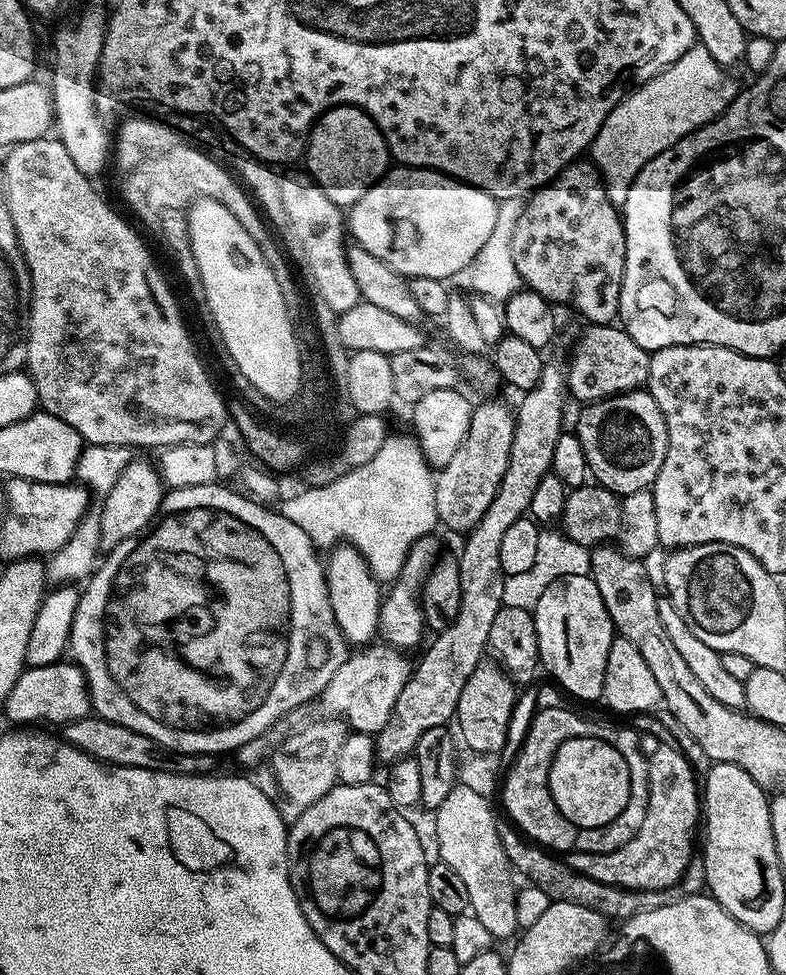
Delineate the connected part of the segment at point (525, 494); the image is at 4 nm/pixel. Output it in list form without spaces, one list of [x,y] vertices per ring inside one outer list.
[[[545,363],[542,378],[523,393],[520,400],[520,409],[515,409],[516,429],[514,442],[510,446],[510,462],[506,466],[506,474],[498,486],[498,494],[494,494],[494,502],[482,514],[482,518],[472,527],[472,531],[463,537],[464,549],[458,552],[460,565],[460,606],[458,614],[451,626],[445,632],[435,637],[436,641],[424,652],[424,657],[415,661],[412,677],[406,682],[402,694],[398,694],[398,702],[394,702],[394,710],[381,732],[375,733],[376,758],[381,765],[391,766],[405,758],[411,757],[416,750],[418,738],[426,734],[426,730],[443,728],[455,717],[458,706],[458,694],[462,694],[462,686],[466,686],[466,678],[474,674],[474,670],[485,659],[490,626],[498,610],[506,603],[504,597],[504,583],[506,577],[502,570],[502,537],[506,530],[514,526],[514,522],[522,519],[528,512],[530,500],[534,498],[534,490],[538,490],[538,482],[552,471],[554,446],[558,442],[564,424],[564,396],[566,400],[566,368],[563,363]]]

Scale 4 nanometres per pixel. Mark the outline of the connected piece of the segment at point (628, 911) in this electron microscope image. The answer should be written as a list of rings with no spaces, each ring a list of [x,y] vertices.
[[[497,819],[496,824],[498,838],[501,839],[511,867],[519,875],[521,872],[529,885],[541,888],[552,902],[561,900],[562,902],[574,902],[578,906],[586,906],[590,910],[602,913],[605,920],[609,922],[633,920],[643,911],[658,910],[659,907],[669,906],[670,903],[678,902],[684,896],[703,893],[706,888],[706,870],[703,866],[689,866],[679,884],[675,884],[672,888],[664,888],[661,892],[654,890],[637,892],[634,888],[619,888],[613,884],[603,884],[594,878],[586,878],[582,874],[578,874],[559,855],[529,842],[521,835],[516,825],[507,819]]]

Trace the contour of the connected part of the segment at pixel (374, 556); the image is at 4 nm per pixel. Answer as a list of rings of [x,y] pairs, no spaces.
[[[392,434],[365,466],[344,472],[338,479],[328,484],[305,487],[306,490],[292,498],[285,497],[279,503],[278,510],[296,526],[305,530],[317,549],[330,550],[340,543],[356,548],[366,558],[377,580],[390,584],[400,575],[407,554],[414,543],[424,536],[431,535],[436,530],[434,528],[439,525],[435,477],[434,470],[422,456],[419,445],[409,435],[406,437]]]

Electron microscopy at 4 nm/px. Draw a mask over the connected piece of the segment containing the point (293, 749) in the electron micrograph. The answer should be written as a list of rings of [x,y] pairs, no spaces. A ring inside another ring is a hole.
[[[325,718],[294,734],[281,748],[272,753],[270,765],[272,764],[272,772],[276,777],[266,784],[266,791],[285,821],[298,819],[307,808],[314,806],[314,802],[318,802],[318,798],[322,798],[336,787],[338,750],[342,750],[345,735],[345,721]]]

